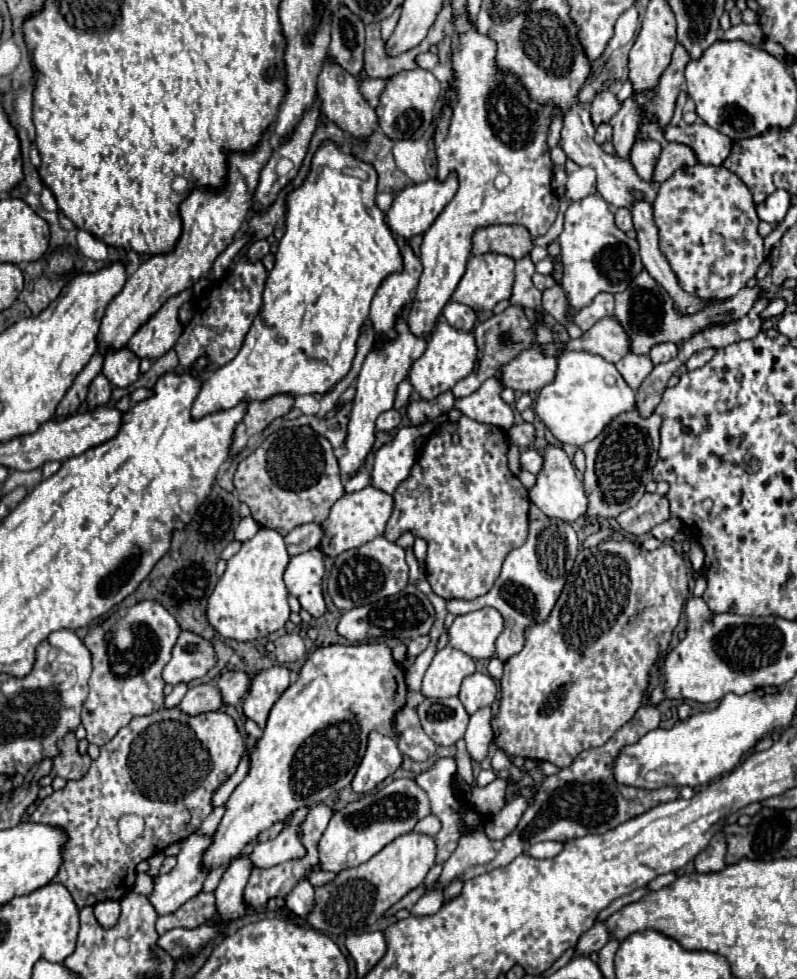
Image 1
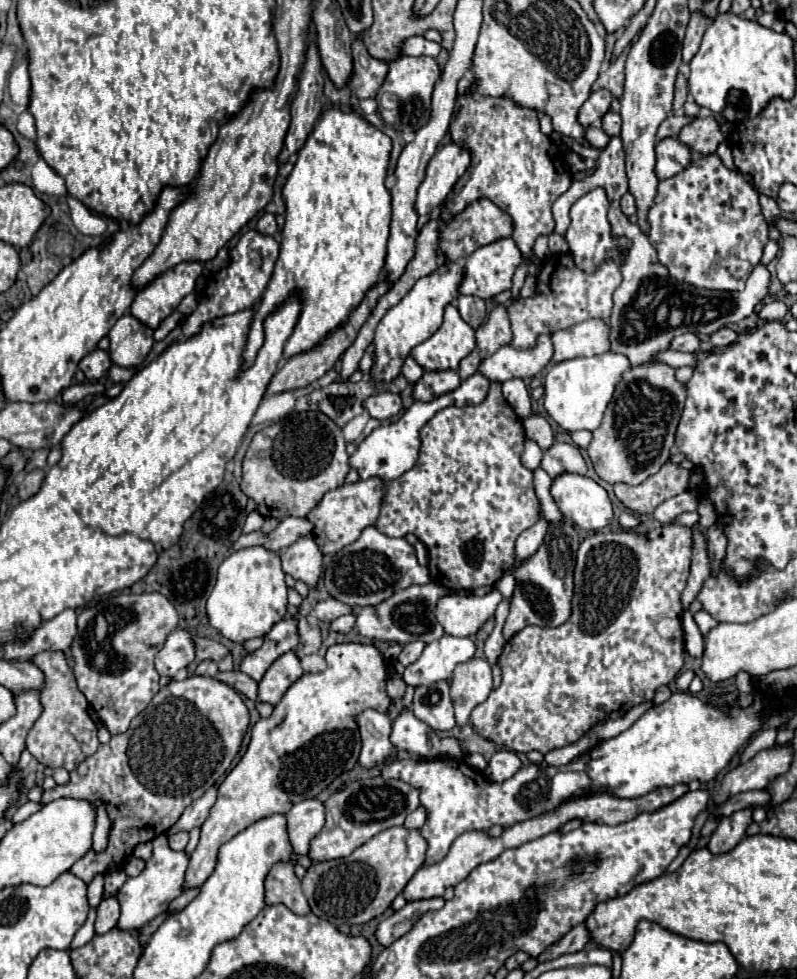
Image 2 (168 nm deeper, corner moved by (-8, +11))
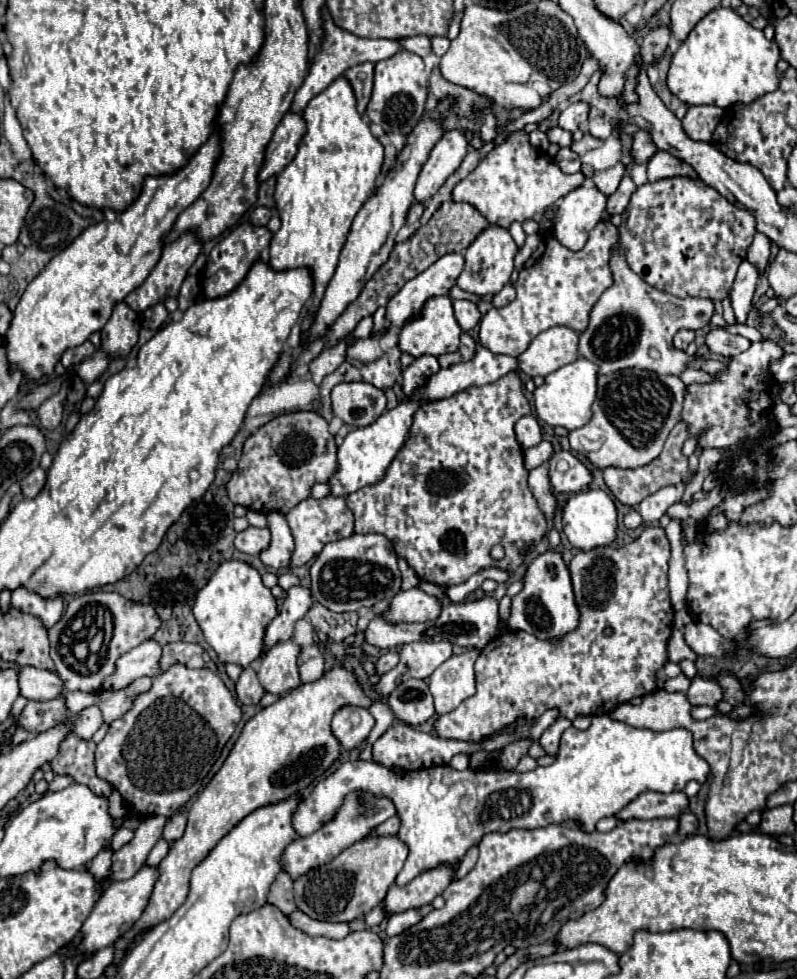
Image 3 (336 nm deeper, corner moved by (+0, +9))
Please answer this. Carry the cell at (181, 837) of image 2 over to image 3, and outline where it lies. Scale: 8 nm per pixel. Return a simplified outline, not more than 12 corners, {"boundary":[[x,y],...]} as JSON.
{"boundary":[[178,811],[164,827],[168,843],[182,837],[186,829],[186,813]]}

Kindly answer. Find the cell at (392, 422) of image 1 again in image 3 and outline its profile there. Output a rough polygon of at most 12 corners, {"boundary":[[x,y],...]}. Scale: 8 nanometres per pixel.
{"boundary":[[338,383],[332,413],[346,425],[372,425],[386,395],[370,383]]}

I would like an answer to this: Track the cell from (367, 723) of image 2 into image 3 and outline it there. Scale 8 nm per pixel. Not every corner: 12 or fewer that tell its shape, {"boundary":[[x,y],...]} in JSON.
{"boundary":[[340,707],[332,733],[356,749],[374,727],[364,707]]}

